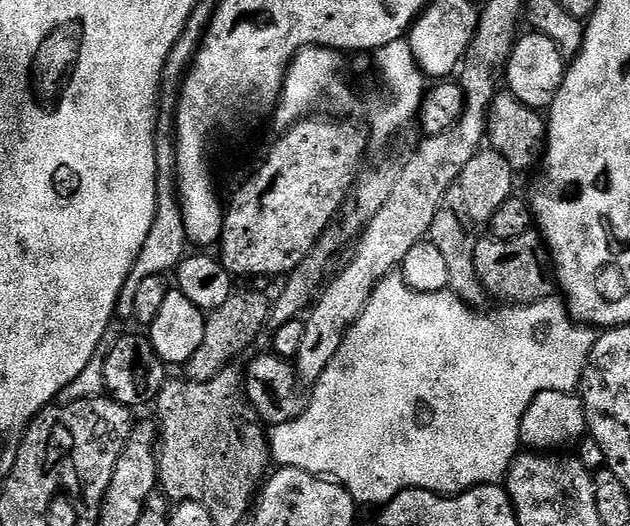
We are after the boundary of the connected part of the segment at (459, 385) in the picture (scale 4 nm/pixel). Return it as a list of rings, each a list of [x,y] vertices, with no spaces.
[[[402,275],[387,276],[375,288],[359,321],[347,332],[341,350],[337,350],[333,362],[329,362],[329,370],[325,370],[325,374],[321,374],[319,381],[310,389],[307,409],[293,423],[276,424],[270,429],[272,461],[279,468],[296,468],[334,480],[345,490],[349,490],[359,506],[382,506],[410,488],[424,488],[430,492],[458,496],[460,492],[469,492],[473,488],[480,488],[482,484],[499,484],[520,451],[519,431],[525,410],[529,410],[533,398],[543,392],[574,393],[582,385],[587,356],[593,350],[597,332],[588,325],[576,322],[568,312],[566,303],[555,296],[541,302],[512,307],[504,316],[482,316],[483,314],[470,304],[464,304],[463,299],[450,290],[418,292],[404,282]]]

